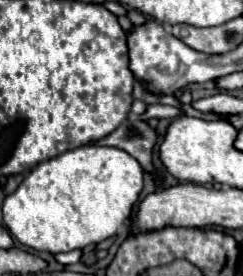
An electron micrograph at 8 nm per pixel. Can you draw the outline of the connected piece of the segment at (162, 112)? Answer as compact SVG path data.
M153 104L147 108L147 112L141 116L141 120L149 120L149 118L177 118L181 116L183 110L175 108L175 106L163 106L163 104Z

